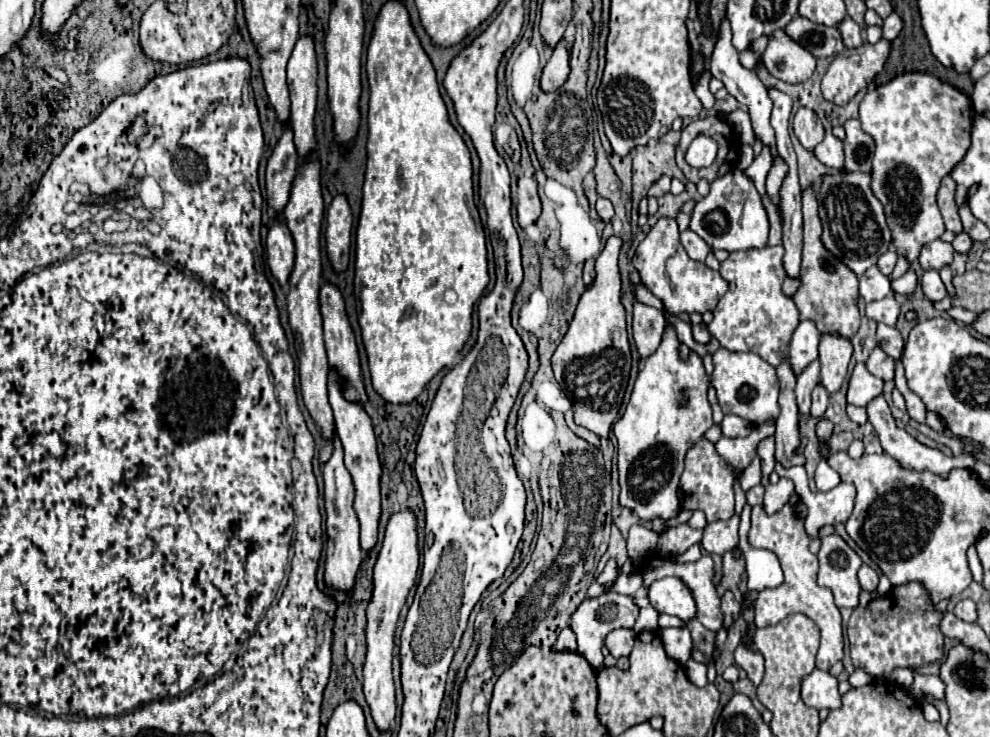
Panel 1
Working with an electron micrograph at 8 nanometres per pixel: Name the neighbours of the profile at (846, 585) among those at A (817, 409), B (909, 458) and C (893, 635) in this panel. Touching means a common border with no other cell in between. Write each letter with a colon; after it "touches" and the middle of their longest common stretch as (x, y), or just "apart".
A: apart
B: apart
C: touches (858, 599)

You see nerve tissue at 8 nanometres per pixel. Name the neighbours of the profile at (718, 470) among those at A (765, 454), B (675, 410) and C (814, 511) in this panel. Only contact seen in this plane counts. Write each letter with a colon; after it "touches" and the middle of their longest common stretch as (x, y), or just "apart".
A: apart
B: touches (683, 471)
C: apart

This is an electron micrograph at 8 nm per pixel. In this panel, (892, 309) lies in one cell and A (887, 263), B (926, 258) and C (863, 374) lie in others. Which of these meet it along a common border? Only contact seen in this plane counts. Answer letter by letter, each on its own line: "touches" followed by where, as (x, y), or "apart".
A: apart
B: apart
C: apart

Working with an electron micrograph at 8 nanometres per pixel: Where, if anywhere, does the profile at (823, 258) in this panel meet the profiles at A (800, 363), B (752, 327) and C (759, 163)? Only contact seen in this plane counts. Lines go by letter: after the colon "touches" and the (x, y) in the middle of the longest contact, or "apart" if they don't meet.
A: touches (812, 323)
B: touches (796, 307)
C: apart

